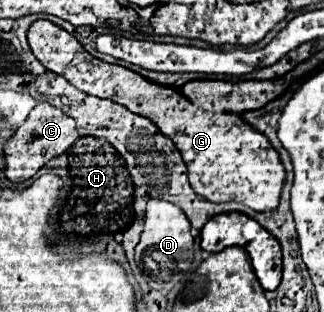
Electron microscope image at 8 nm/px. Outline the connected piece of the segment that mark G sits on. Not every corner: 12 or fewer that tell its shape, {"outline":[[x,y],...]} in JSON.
{"outline":[[33,22],[47,70],[153,120],[209,202],[275,210],[285,168],[239,114],[91,56]]}

